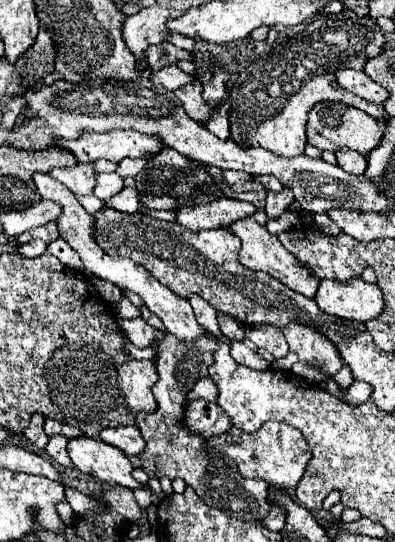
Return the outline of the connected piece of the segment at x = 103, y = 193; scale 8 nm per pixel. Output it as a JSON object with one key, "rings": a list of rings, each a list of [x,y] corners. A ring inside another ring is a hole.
{"rings":[[[116,172],[112,174],[98,174],[96,176],[96,188],[94,188],[94,196],[100,200],[110,200],[116,192],[120,192],[124,188],[124,182],[120,176],[116,176]]]}

